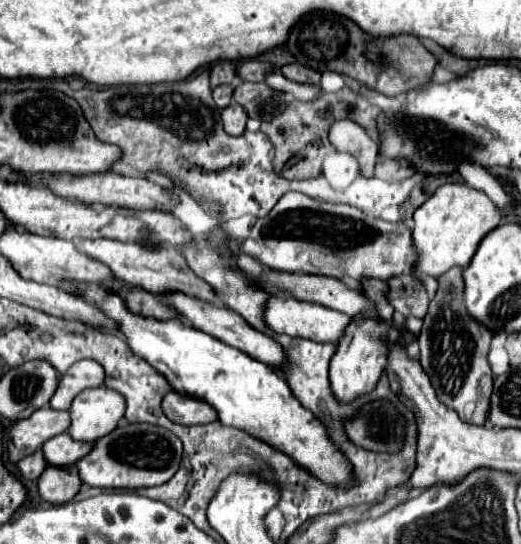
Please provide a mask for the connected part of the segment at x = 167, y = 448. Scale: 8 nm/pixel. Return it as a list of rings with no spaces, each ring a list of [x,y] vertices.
[[[127,422],[119,424],[113,432],[99,438],[91,452],[81,458],[75,466],[81,482],[99,488],[119,488],[119,490],[137,490],[157,484],[165,484],[177,472],[181,464],[183,446],[175,434],[167,428],[145,424],[145,422]]]

